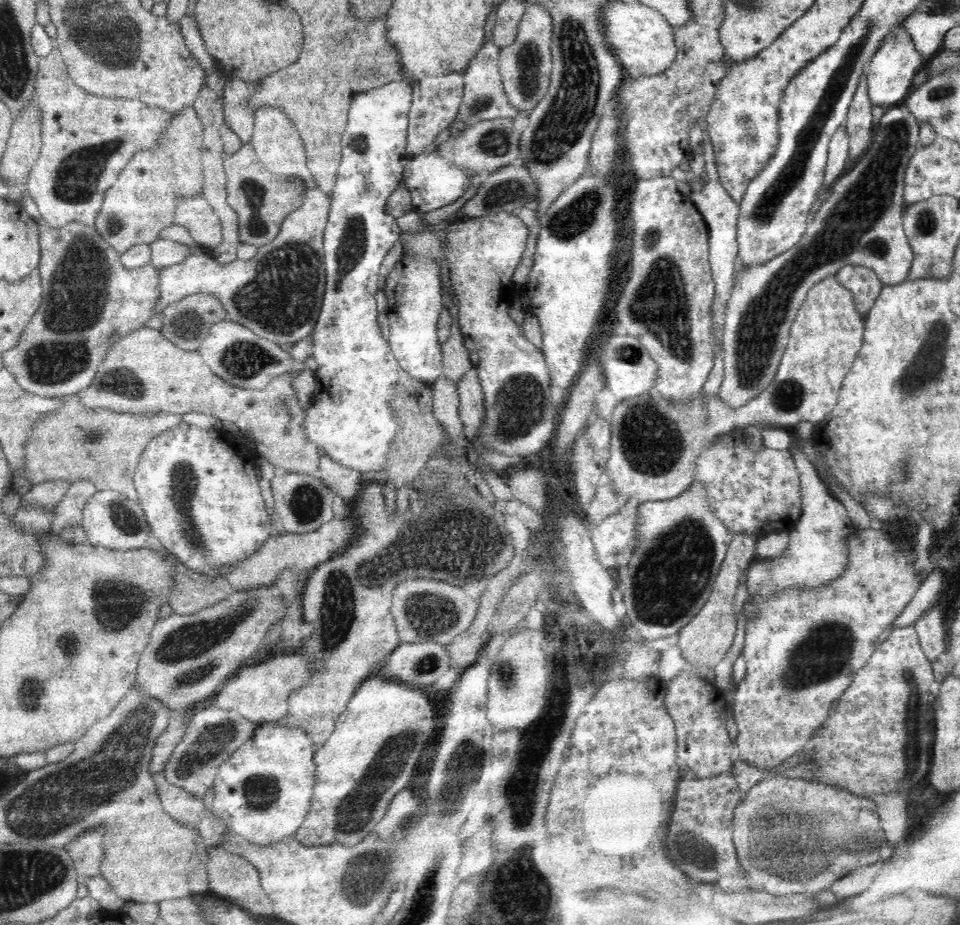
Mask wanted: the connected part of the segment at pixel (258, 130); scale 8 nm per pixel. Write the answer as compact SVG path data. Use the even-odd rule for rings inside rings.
M271 105L258 108L255 112L252 135L251 143L266 170L278 176L299 180L305 190L315 190L317 188L317 182L307 165L304 143L302 143L298 131L295 130L293 122L286 117L286 113L282 109Z

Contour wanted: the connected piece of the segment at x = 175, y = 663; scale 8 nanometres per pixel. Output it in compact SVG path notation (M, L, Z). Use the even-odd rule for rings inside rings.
M277 586L256 588L250 592L233 592L230 598L203 608L189 615L170 613L168 618L160 618L154 624L150 642L140 657L135 684L141 692L164 703L170 712L203 706L208 697L218 692L246 660L251 660L261 650L263 639L277 629L286 617L286 603Z

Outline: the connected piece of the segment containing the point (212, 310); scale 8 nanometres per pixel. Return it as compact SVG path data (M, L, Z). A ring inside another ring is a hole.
M201 292L168 304L160 313L160 317L164 322L160 333L166 339L184 350L196 351L210 332L209 328L212 328L212 325L216 322L226 319L227 314L222 301L214 293Z

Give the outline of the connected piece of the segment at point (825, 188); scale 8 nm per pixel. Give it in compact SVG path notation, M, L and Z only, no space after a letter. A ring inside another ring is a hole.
M845 122L838 128L832 136L829 144L829 155L827 158L826 170L824 171L824 180L816 197L815 203L808 214L808 221L814 219L818 213L818 208L826 202L828 194L834 183L840 178L840 174L846 170L846 160L849 155L849 134L847 133Z

